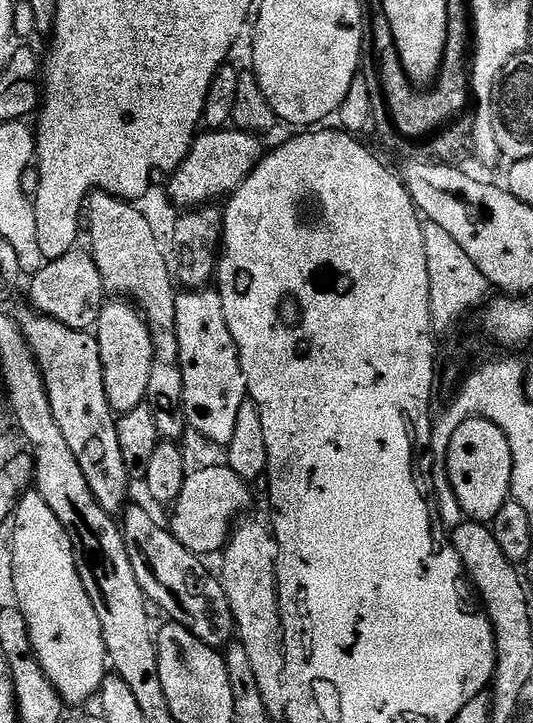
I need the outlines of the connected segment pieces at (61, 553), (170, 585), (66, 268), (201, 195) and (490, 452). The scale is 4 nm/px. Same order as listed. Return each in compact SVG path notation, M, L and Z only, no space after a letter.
M35 490L27 492L22 498L14 517L15 524L16 529L12 532L12 588L16 591L15 603L26 618L30 642L46 678L50 678L65 705L84 704L99 693L110 665L102 622L98 622L94 602L90 602L90 594L86 594L86 586L82 586L70 534L66 534L62 522L58 522L58 514L46 506L46 498L42 498Z
M135 502L125 507L120 524L135 577L149 601L168 615L173 623L190 630L211 648L218 650L231 643L236 634L235 620L225 597L224 585L213 573L210 574L205 566L207 563L201 557L186 550L167 527L162 528L144 507L136 505Z
M80 250L68 252L62 258L45 263L44 269L35 273L32 280L32 304L39 315L49 320L57 320L68 328L92 330L100 316L100 309L106 303L104 283L98 274L98 266L91 255L80 253Z
M208 130L197 135L184 161L171 173L168 196L180 210L195 210L211 205L219 196L227 197L236 191L262 159L259 135L247 130Z
M464 420L458 430L454 430L447 437L448 443L448 480L452 483L452 492L465 512L467 519L472 522L490 522L502 510L512 490L512 455L510 442L506 434L494 422L489 420Z

